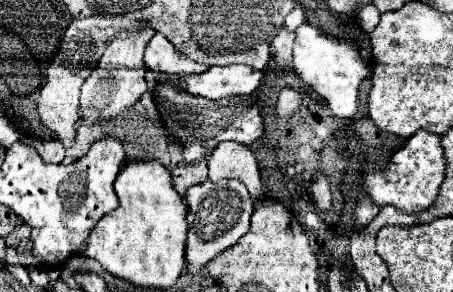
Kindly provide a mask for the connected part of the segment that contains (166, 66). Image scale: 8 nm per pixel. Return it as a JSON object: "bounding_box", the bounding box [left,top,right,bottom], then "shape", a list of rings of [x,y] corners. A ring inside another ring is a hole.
{"bounding_box":[144,33,210,75],"shape":[[[156,33],[150,39],[150,43],[144,51],[144,63],[152,71],[170,73],[170,75],[200,75],[210,69],[208,65],[190,61],[188,57],[178,53],[176,47],[162,33]]]}

